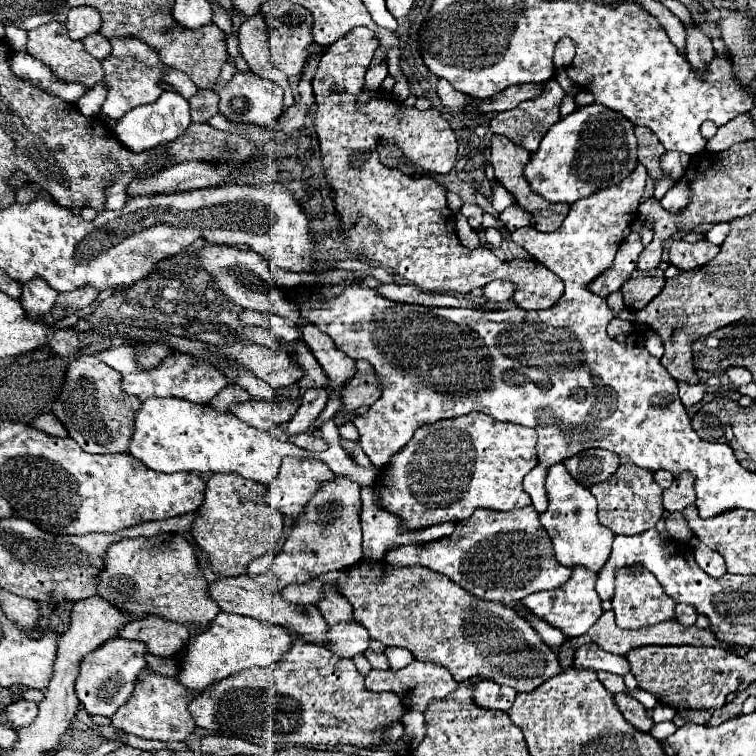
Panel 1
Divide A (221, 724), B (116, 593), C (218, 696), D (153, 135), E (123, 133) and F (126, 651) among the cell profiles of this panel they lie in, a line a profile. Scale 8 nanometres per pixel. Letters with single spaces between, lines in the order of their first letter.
A C
B
D E
F

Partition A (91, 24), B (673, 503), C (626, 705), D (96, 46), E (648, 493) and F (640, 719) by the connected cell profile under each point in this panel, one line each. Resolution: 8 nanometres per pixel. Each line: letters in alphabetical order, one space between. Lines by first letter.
A
B
C F
D
E

